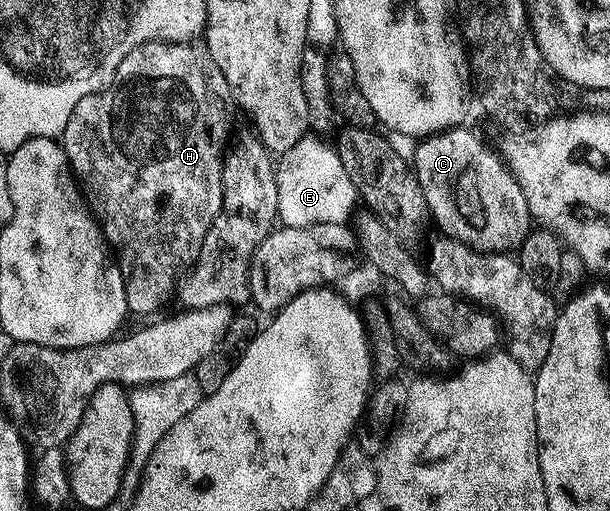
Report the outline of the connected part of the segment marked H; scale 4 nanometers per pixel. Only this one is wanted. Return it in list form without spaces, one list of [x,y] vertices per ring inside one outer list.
[[[191,41],[186,43],[146,43],[145,45],[137,45],[133,49],[133,53],[129,53],[129,57],[125,57],[125,61],[121,61],[121,65],[117,65],[115,76],[109,86],[89,97],[81,97],[81,101],[77,101],[77,109],[73,109],[73,113],[69,113],[69,121],[63,130],[61,144],[67,154],[70,171],[81,188],[81,194],[87,200],[92,215],[99,223],[99,227],[103,230],[103,235],[114,253],[125,285],[127,310],[130,314],[147,315],[153,312],[160,307],[162,299],[170,291],[172,294],[176,290],[181,272],[190,268],[191,264],[198,259],[201,245],[205,241],[205,233],[209,233],[213,221],[223,210],[223,186],[221,185],[225,154],[223,138],[227,135],[227,99],[231,98],[231,86],[225,81],[225,73],[221,73],[221,69],[217,69],[217,61],[213,61],[206,46],[196,45]]]

